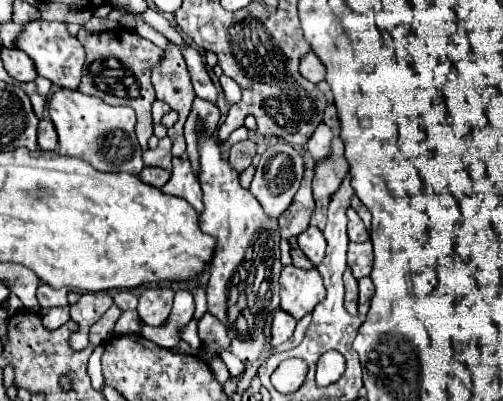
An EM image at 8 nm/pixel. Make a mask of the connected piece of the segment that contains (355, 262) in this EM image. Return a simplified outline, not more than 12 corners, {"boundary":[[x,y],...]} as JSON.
{"boundary":[[372,243],[348,245],[348,267],[356,279],[372,271]]}

